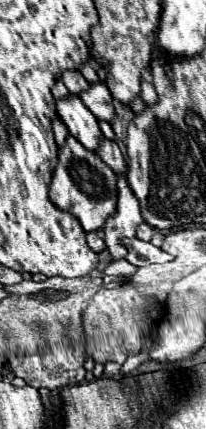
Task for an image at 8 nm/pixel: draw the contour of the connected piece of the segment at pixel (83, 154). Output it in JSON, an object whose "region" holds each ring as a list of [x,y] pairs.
{"region":[[[68,135],[68,143],[60,149],[60,163],[52,173],[50,199],[54,199],[54,205],[62,207],[62,211],[70,211],[80,221],[86,233],[98,231],[106,223],[108,215],[114,215],[116,211],[118,201],[116,181],[118,175],[98,157],[98,153],[88,151],[86,147],[82,147],[82,143]]]}

